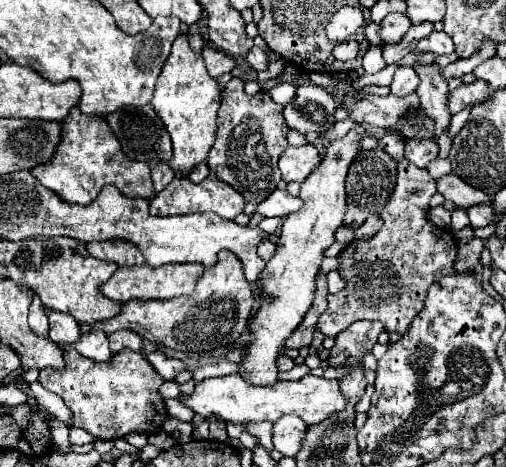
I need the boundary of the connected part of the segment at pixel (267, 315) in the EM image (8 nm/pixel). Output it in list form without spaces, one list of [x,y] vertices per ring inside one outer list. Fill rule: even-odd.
[[[355,126],[343,136],[341,140],[331,142],[325,152],[319,166],[301,182],[299,198],[303,200],[303,206],[299,212],[289,214],[283,220],[281,236],[277,242],[277,252],[267,262],[267,268],[261,274],[261,284],[267,294],[273,296],[273,302],[261,304],[259,312],[251,320],[251,332],[247,336],[247,354],[241,362],[239,374],[255,384],[273,384],[277,382],[277,366],[275,360],[283,350],[285,340],[291,336],[291,332],[299,326],[305,312],[309,310],[313,296],[315,296],[315,276],[319,272],[319,264],[323,260],[323,252],[335,242],[335,232],[343,222],[345,216],[345,176],[355,160],[355,156],[361,152],[361,140],[365,134],[359,134],[361,126]]]

